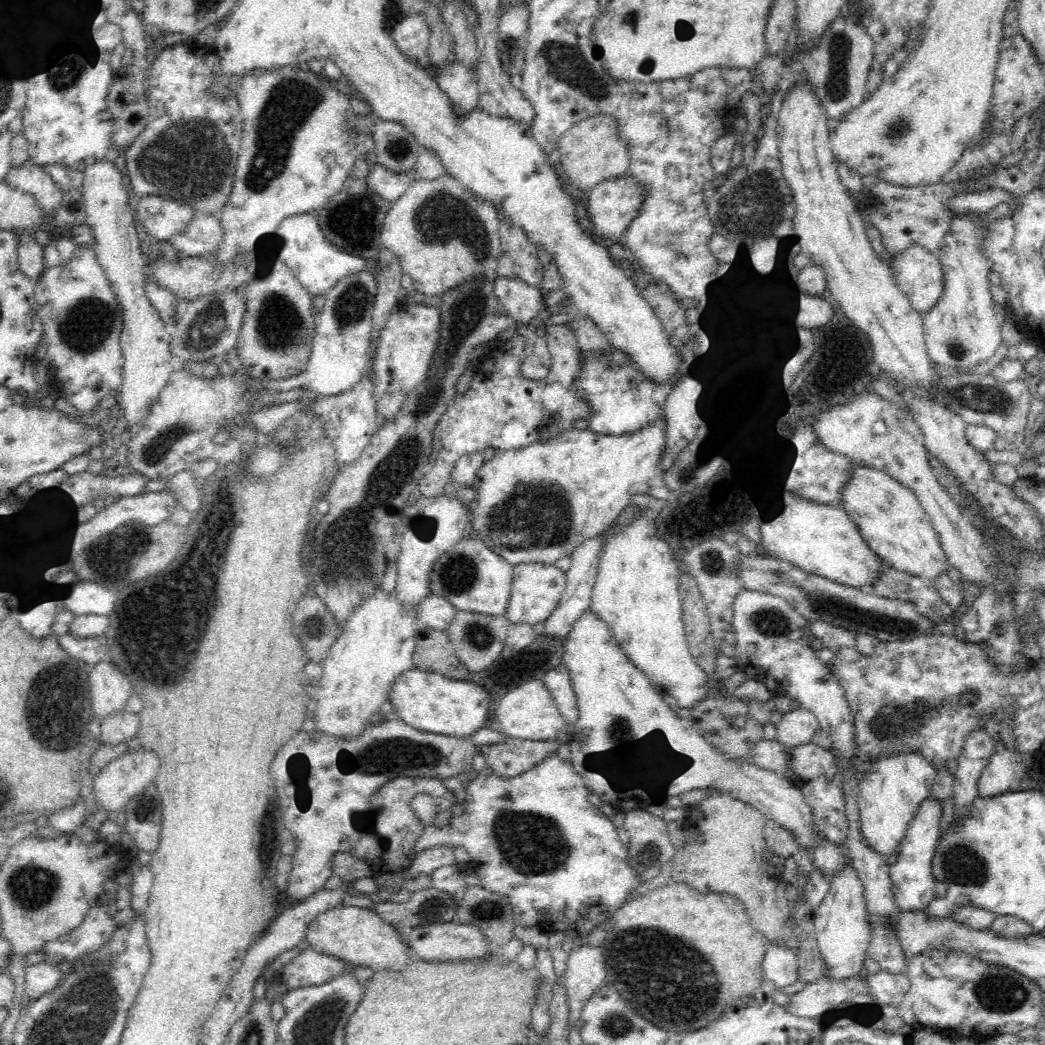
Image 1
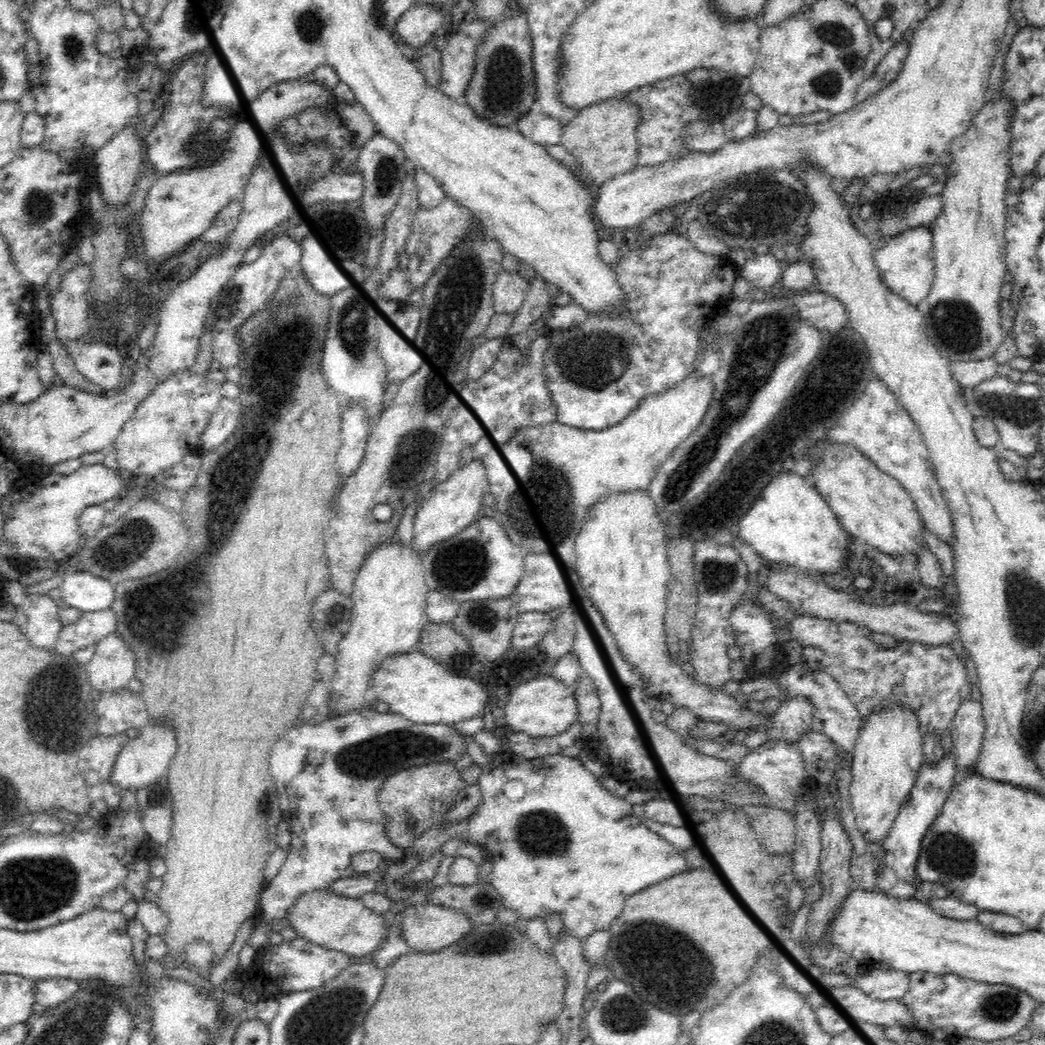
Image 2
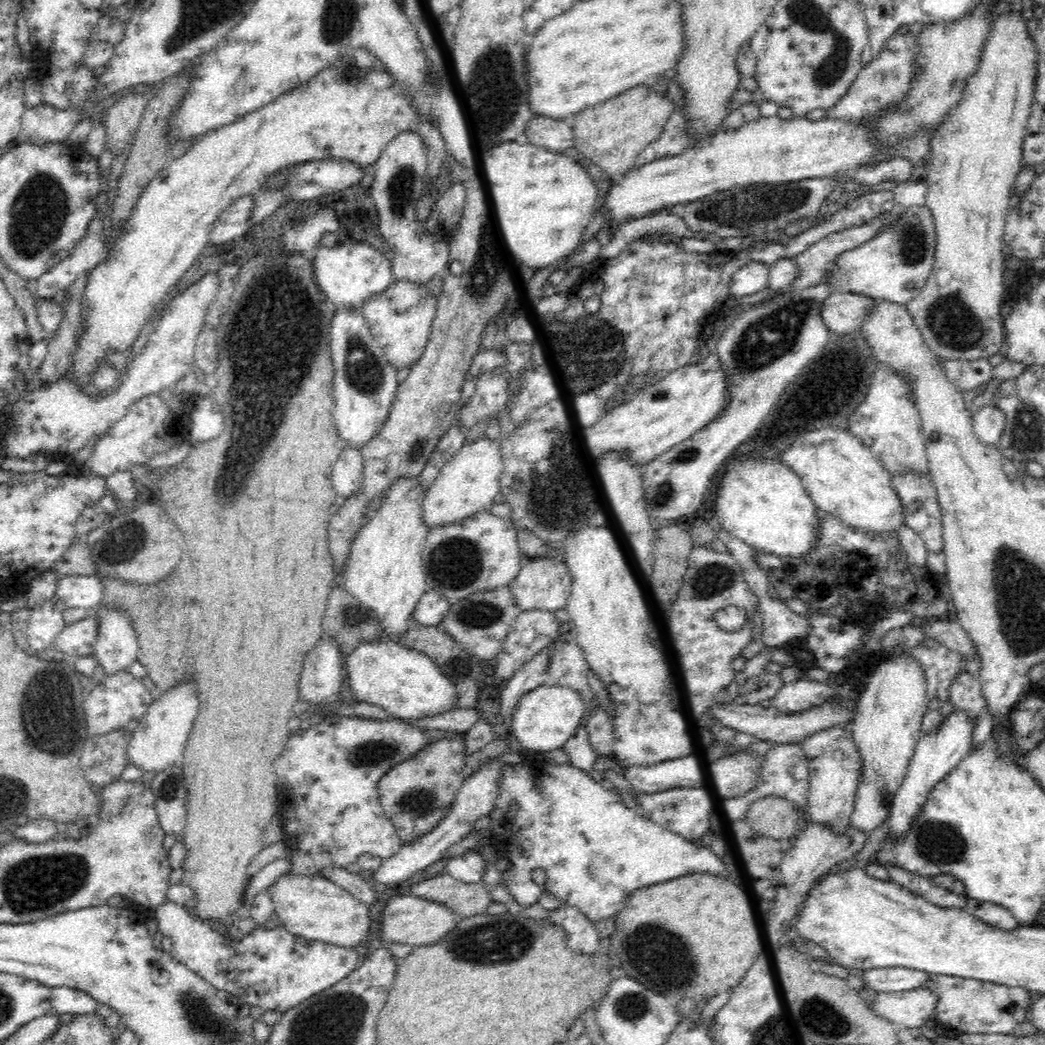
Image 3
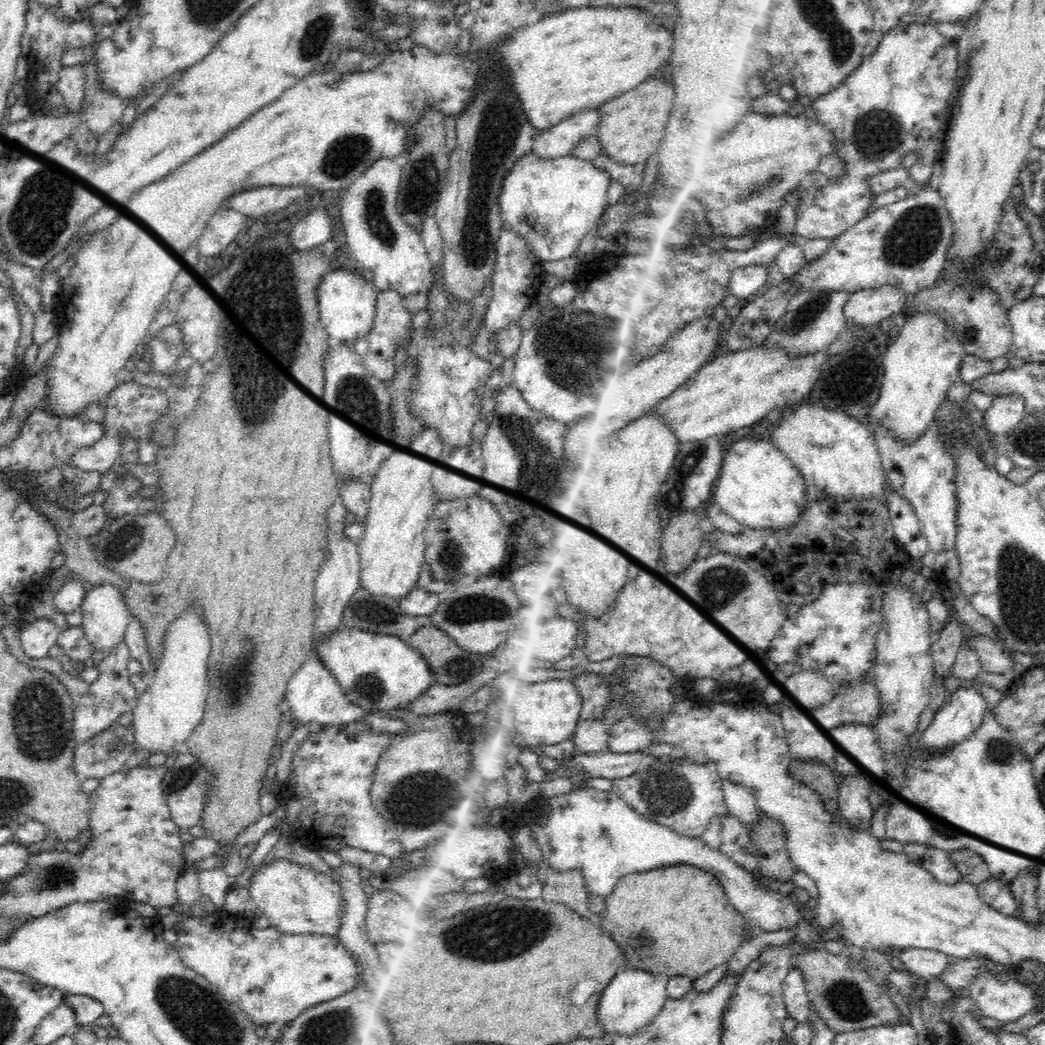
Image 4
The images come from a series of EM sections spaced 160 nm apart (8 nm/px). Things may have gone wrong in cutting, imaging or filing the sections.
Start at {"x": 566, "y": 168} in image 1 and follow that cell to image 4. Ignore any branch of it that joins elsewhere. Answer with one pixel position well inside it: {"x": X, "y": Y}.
{"x": 631, "y": 128}

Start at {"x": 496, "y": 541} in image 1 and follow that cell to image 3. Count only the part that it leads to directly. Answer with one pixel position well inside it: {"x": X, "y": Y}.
{"x": 562, "y": 464}

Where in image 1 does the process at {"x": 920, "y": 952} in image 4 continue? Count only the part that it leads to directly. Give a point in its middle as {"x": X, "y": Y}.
{"x": 888, "y": 991}

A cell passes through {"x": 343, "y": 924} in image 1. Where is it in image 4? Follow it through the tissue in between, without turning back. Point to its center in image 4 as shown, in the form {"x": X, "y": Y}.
{"x": 298, "y": 900}

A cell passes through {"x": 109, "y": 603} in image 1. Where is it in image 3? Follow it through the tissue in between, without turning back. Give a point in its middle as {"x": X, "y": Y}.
{"x": 83, "y": 590}

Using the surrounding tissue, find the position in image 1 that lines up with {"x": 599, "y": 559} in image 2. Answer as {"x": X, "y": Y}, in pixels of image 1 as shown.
{"x": 611, "y": 552}

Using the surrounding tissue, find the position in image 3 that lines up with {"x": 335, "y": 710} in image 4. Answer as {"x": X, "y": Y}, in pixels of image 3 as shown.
{"x": 337, "y": 710}

